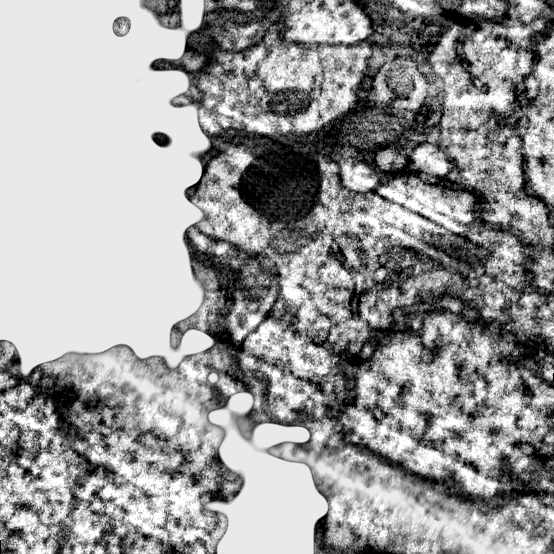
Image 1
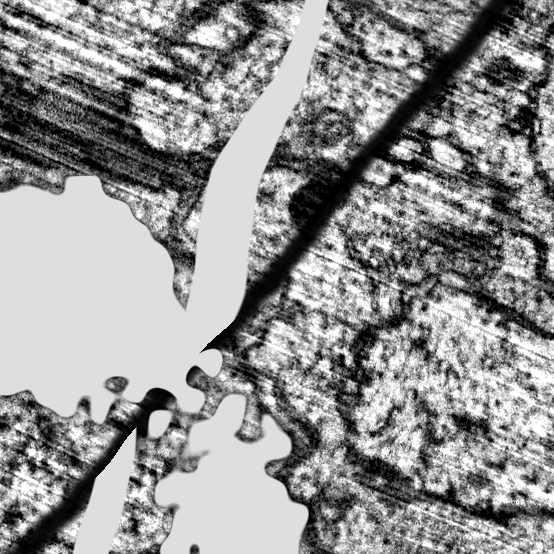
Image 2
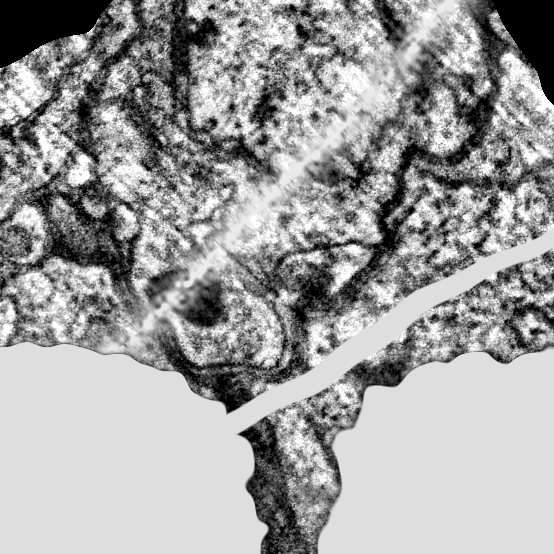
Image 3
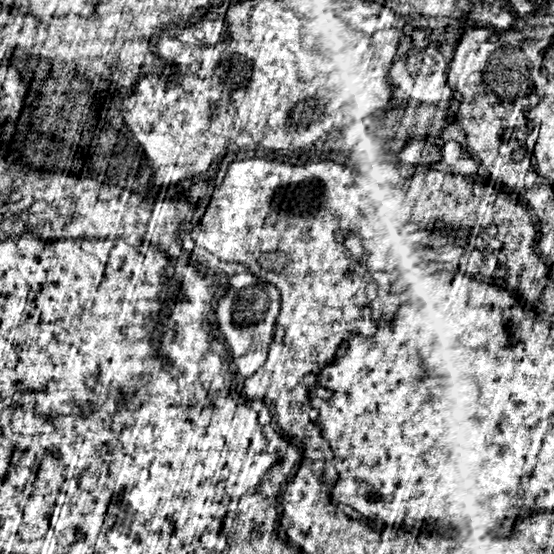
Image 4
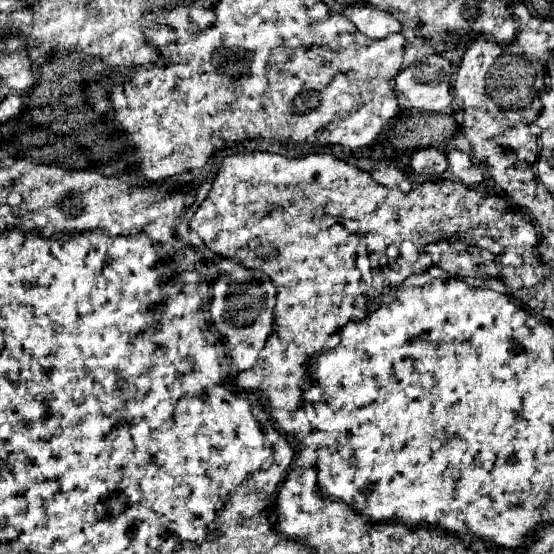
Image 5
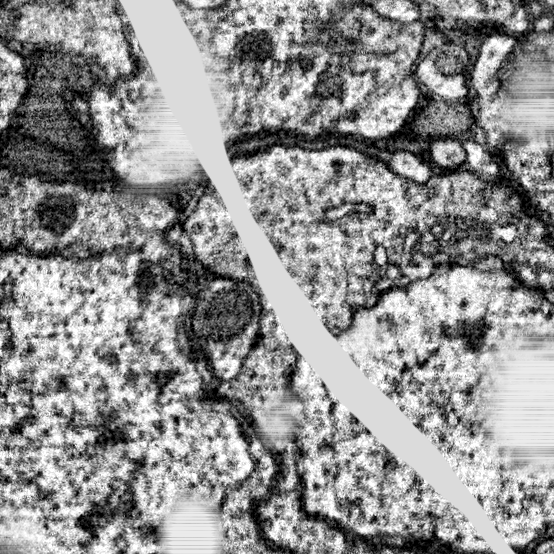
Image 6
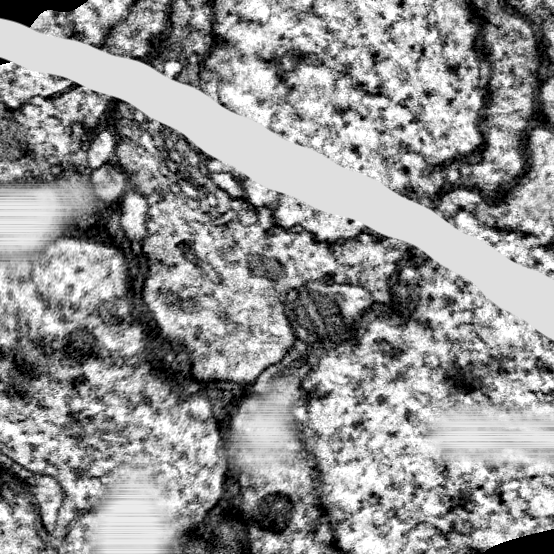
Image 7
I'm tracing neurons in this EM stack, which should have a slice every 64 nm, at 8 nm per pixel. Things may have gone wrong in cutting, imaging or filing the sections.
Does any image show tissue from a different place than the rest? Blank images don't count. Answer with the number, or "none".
none

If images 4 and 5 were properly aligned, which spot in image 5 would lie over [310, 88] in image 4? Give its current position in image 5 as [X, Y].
[306, 79]

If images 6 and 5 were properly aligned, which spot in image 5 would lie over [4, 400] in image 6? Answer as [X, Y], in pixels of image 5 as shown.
[25, 386]

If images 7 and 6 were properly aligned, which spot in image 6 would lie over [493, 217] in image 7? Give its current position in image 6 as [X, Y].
[237, 495]

